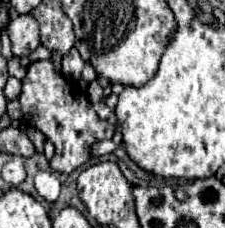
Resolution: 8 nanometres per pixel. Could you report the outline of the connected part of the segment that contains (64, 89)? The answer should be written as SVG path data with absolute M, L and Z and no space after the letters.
M52 59L34 61L28 65L28 73L22 79L22 93L18 97L24 113L24 121L34 125L44 133L48 141L54 143L56 151L50 159L50 167L56 173L70 175L84 163L88 163L92 155L92 145L104 139L112 139L114 125L100 119L92 107L92 103L86 99L86 95L68 81L62 73L56 71Z

